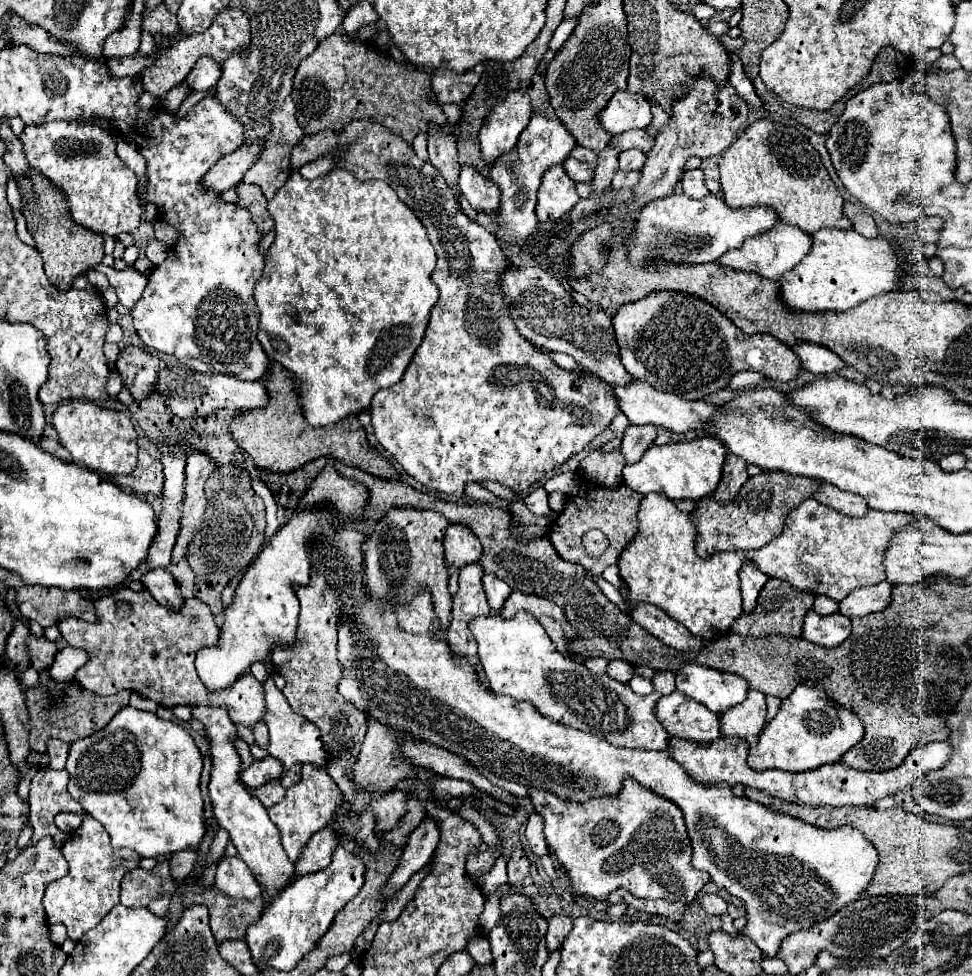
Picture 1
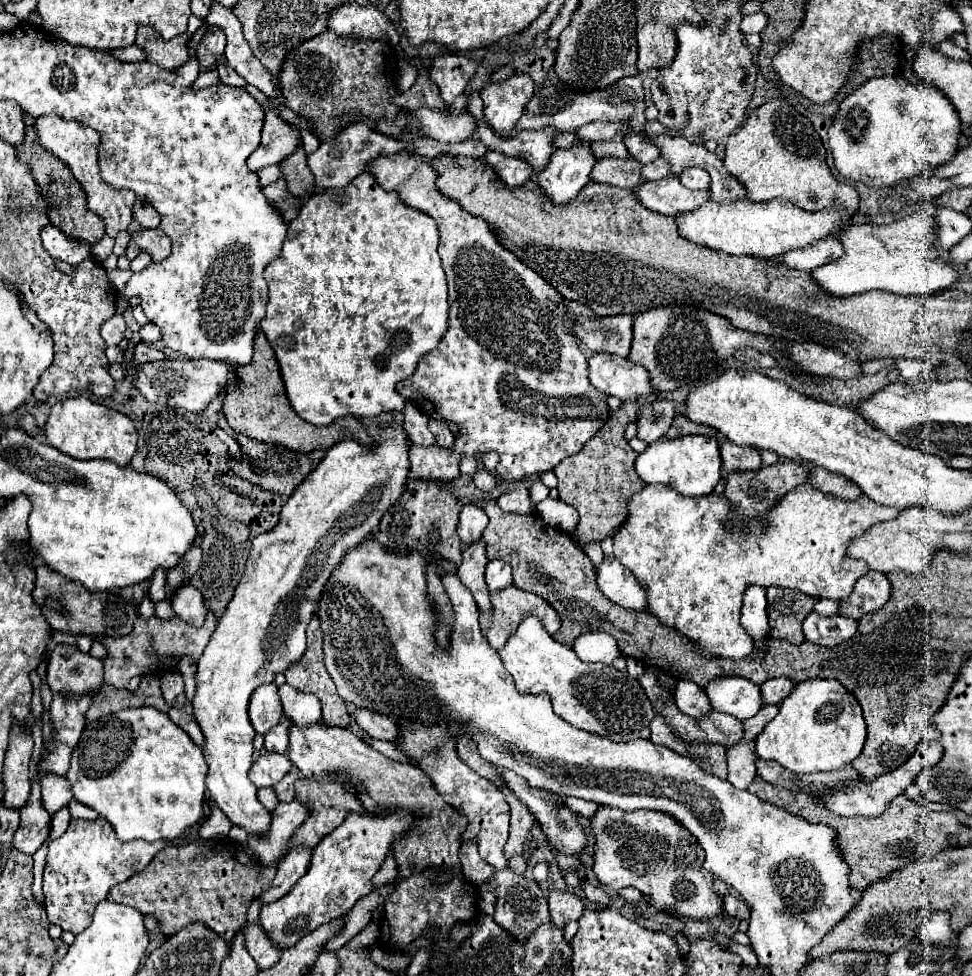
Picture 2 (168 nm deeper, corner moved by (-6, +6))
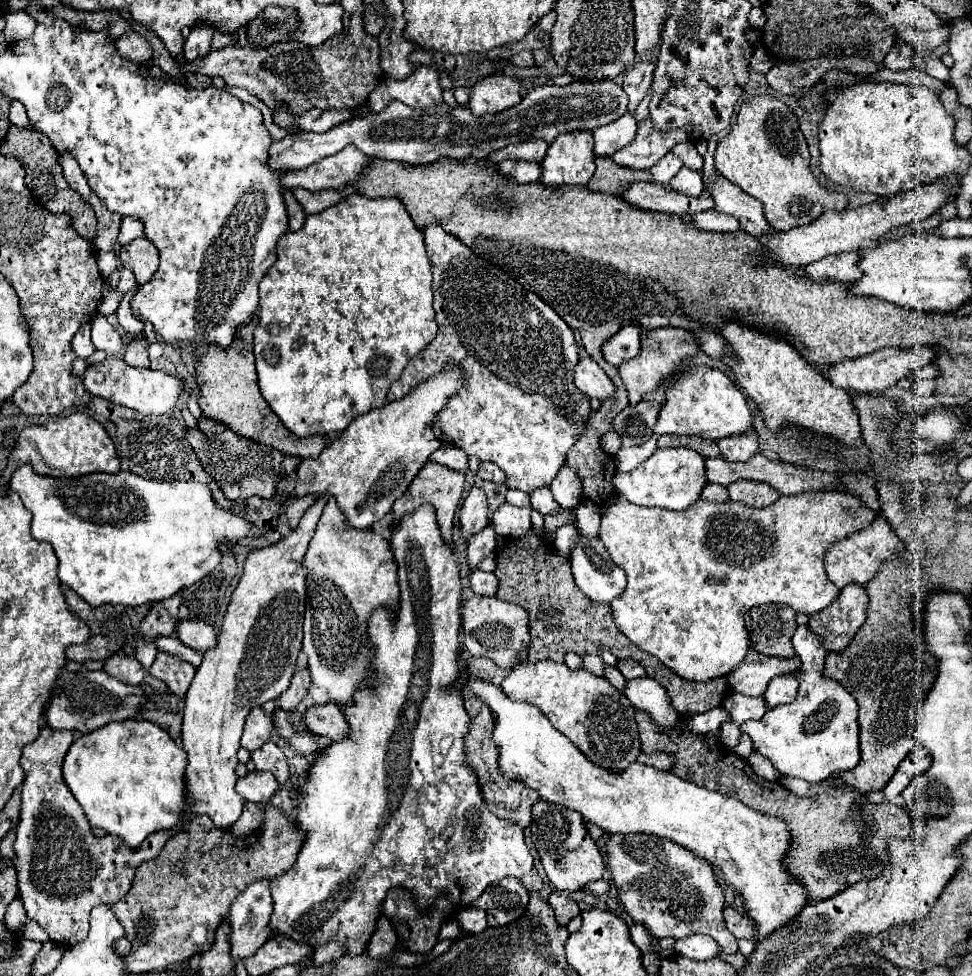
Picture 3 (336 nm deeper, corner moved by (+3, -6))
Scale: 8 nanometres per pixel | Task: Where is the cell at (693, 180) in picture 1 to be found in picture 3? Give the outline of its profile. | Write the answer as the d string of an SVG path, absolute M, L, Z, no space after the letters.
M681 168L679 174L671 180L671 188L679 194L685 194L685 196L701 196L703 194L703 182L701 182L701 174L697 174L695 170L689 170L689 168Z

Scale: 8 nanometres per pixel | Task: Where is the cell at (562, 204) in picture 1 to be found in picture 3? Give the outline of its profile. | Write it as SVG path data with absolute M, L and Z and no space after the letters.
M567 132L553 140L541 162L543 186L585 186L595 172L591 132Z

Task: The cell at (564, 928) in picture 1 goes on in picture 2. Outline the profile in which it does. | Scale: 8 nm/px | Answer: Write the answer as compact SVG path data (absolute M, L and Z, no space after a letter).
M552 890L548 894L548 904L550 904L550 916L556 926L566 926L566 922L570 920L580 920L584 912L584 902L572 892Z

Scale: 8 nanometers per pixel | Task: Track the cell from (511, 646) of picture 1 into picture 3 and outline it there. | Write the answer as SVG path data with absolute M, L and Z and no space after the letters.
M525 662L517 664L509 672L501 688L511 700L539 706L561 734L565 734L591 762L603 768L625 768L641 752L633 704L601 676L587 670L573 672L565 664L557 662Z

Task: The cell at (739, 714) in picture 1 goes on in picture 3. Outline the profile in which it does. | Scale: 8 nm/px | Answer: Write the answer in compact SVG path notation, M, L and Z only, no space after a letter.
M791 674L773 678L769 682L765 694L763 694L763 698L767 702L767 708L775 708L775 706L781 706L781 704L791 704L795 700L797 686L799 686L799 682Z

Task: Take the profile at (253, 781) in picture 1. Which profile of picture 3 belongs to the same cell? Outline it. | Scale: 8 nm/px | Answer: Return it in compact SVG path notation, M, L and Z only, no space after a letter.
M247 772L237 780L237 794L247 802L269 802L279 790L279 782L269 772Z

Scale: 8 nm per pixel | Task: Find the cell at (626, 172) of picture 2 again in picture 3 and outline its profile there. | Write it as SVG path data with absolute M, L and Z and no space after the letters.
M633 182L621 190L621 198L639 210L649 212L667 212L667 214L683 214L683 212L701 212L713 208L713 198L689 198L677 194L669 186L653 184L653 182Z

